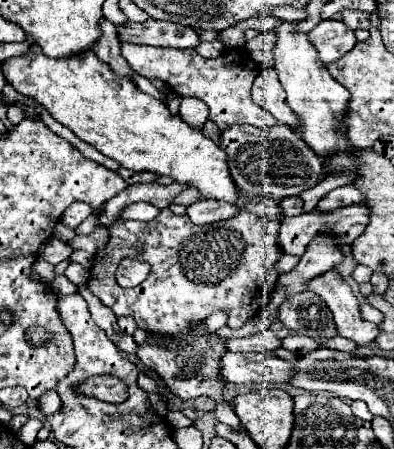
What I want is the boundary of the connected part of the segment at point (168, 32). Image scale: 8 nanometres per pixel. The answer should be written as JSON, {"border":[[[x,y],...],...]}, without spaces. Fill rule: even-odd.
{"border":[[[151,18],[143,24],[129,22],[127,26],[119,28],[119,38],[135,44],[171,46],[171,48],[197,48],[201,44],[201,36],[195,28]]]}

